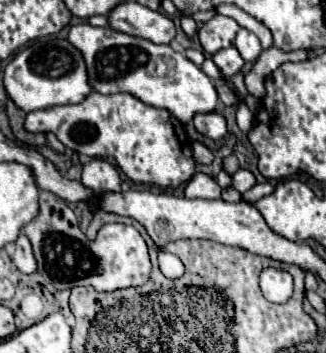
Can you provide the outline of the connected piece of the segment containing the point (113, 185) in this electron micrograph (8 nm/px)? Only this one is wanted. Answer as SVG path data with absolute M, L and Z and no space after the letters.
M91 159L83 165L81 183L93 191L121 191L119 171L105 159Z

